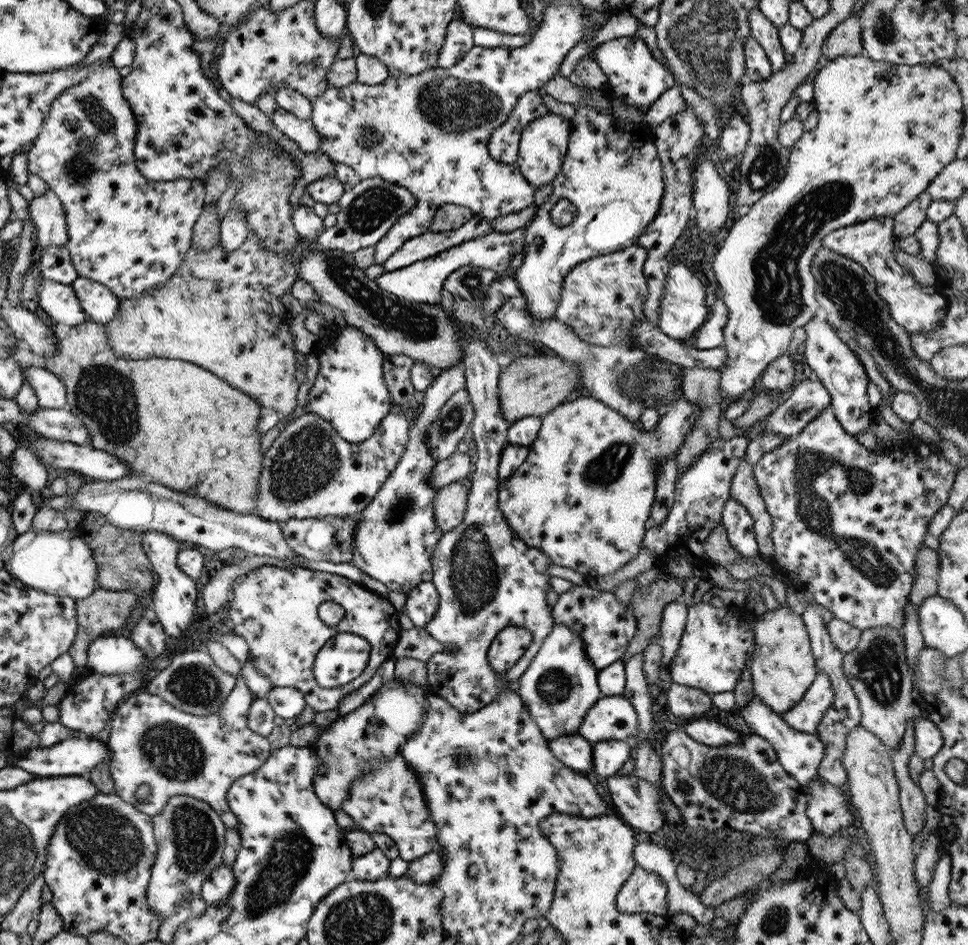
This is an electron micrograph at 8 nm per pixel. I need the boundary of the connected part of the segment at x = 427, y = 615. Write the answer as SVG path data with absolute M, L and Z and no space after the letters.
M432 581L422 582L407 594L404 612L416 625L424 628L437 611L439 594Z

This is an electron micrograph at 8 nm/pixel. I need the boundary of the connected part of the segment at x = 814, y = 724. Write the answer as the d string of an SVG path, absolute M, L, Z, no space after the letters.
M817 671L816 678L792 711L782 715L788 727L800 732L815 734L822 716L832 707L834 689L828 675Z

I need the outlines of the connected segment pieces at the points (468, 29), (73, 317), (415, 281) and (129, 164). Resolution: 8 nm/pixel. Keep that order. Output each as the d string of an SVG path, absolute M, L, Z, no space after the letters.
M462 19L452 20L447 28L444 44L440 47L436 67L450 68L458 64L473 46L473 28Z
M42 274L38 276L38 281L38 305L52 317L52 321L75 327L88 320L72 285L54 282Z
M530 223L512 232L501 233L490 231L490 233L482 237L464 241L456 245L456 247L444 249L444 251L436 253L434 256L424 258L424 260L418 260L407 267L382 273L382 275L376 279L377 284L380 288L404 300L408 300L408 302L438 305L442 298L440 292L442 292L444 280L446 280L454 270L462 268L462 266L488 268L488 270L494 270L497 274L506 270L506 268L510 266L512 258L522 252L524 240L526 240L524 234L526 234L526 229L529 227Z
M114 63L98 65L91 74L87 75L85 80L82 80L75 86L70 86L67 90L60 93L60 96L56 97L48 111L48 116L46 121L44 121L40 134L33 140L31 149L27 152L28 172L40 176L52 188L52 192L58 196L58 200L62 203L65 218L67 219L67 248L72 263L74 263L74 267L78 271L78 276L104 284L119 299L146 295L148 292L152 292L156 285L160 285L172 277L172 274L178 269L178 265L184 262L184 255L186 255L186 251L191 247L193 227L196 225L200 214L202 214L203 207L205 206L204 198L206 198L205 181L202 179L176 179L173 181L155 182L142 176L136 166L134 156L136 124L138 124L138 121L134 119L136 116L132 114L132 108L130 108L126 97L124 97L121 83L122 76L120 76L118 68L114 66Z

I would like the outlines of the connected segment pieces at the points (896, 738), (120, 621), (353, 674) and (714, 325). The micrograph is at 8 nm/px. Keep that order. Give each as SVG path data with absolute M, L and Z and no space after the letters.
M888 626L862 630L860 644L852 652L843 654L842 671L858 699L861 726L879 736L893 753L900 746L909 721L921 716L917 699L912 696L911 672L900 631Z
M98 588L88 598L76 601L76 620L78 621L78 632L74 643L67 652L67 658L74 661L76 667L86 666L87 650L90 644L105 634L111 634L120 630L128 616L136 610L138 596L133 591L116 591Z
M340 633L320 648L314 676L322 688L340 688L358 678L368 664L370 643L352 633Z
M720 295L716 297L714 305L711 306L712 313L704 321L702 327L697 333L697 348L711 349L720 347L724 343L723 330L728 322L729 310L721 299Z

